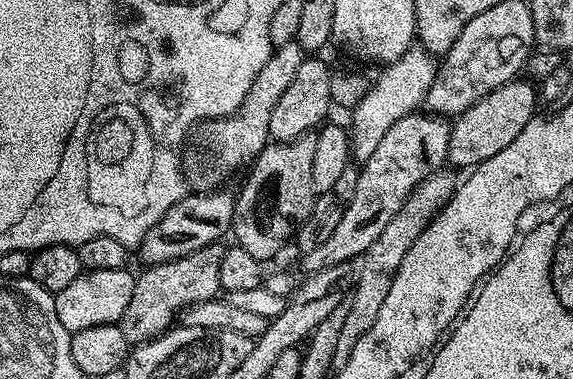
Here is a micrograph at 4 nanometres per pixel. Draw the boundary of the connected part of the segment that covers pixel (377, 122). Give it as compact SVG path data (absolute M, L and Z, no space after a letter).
M418 45L411 47L396 62L387 63L381 68L382 76L371 82L368 93L352 109L351 115L354 116L349 123L350 149L359 164L366 163L368 157L372 157L384 133L388 133L388 129L392 129L400 117L415 114L425 104L428 89L432 89L435 70L435 56Z

